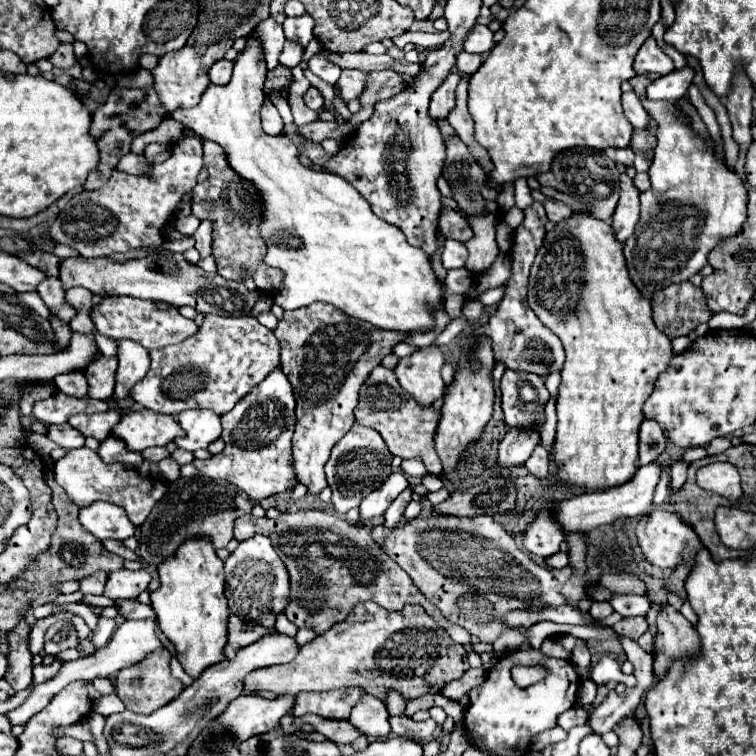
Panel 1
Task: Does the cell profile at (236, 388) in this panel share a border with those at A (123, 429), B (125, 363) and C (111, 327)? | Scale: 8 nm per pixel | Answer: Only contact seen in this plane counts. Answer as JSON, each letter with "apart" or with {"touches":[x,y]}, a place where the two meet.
{"A":{"touches":[160,412]},"B":{"touches":[145,374]},"C":{"touches":[175,343]}}

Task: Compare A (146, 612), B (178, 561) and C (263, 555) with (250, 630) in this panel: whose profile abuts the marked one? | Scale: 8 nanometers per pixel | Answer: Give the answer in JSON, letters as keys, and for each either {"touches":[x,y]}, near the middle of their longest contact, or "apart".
{"A":"apart","B":{"touches":[227,636]},"C":{"touches":[250,621]}}

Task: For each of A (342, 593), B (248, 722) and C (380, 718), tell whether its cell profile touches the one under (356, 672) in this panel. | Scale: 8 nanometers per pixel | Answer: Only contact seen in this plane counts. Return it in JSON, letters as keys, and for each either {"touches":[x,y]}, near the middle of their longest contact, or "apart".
{"A":{"touches":[397,610]},"B":{"touches":[287,693]},"C":{"touches":[375,696]}}

